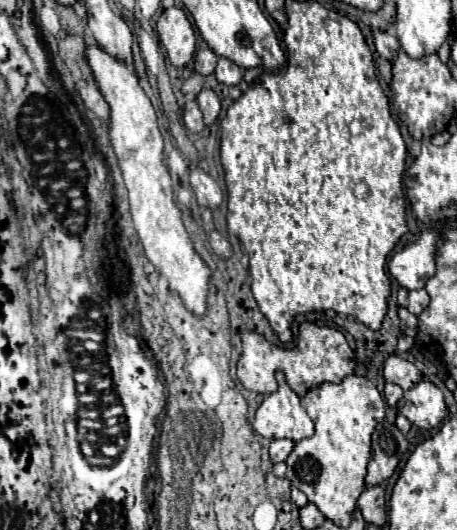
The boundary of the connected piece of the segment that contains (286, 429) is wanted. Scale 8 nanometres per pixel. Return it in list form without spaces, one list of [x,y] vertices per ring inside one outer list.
[[[282,372],[276,374],[278,390],[268,394],[260,408],[256,410],[254,430],[268,438],[290,438],[294,442],[310,438],[314,434],[314,422],[304,410],[300,396],[286,384],[286,376]]]

